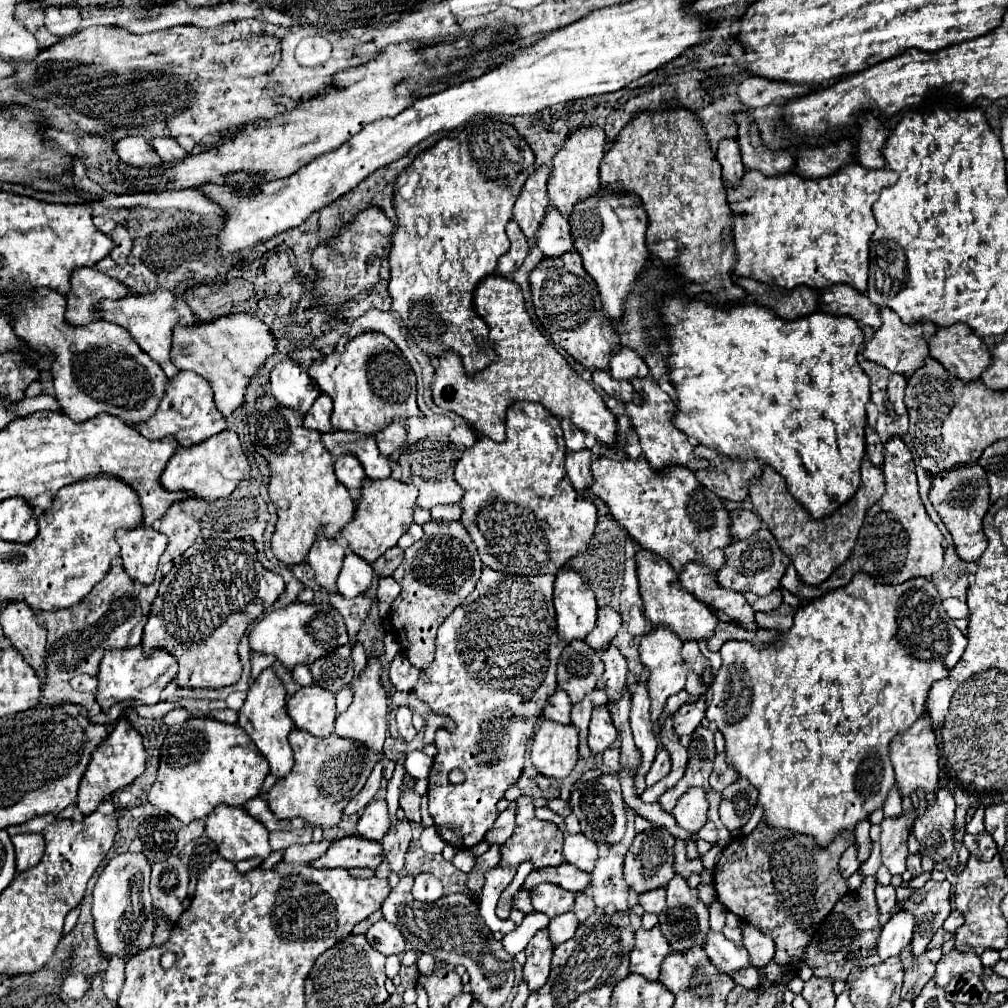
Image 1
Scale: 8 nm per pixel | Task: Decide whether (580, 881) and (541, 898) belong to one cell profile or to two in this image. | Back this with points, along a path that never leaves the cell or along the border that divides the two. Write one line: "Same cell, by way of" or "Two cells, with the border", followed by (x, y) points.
Two cells, with the border (530, 891), (538, 886), (538, 884), (552, 883), (561, 886), (564, 890), (575, 893)

